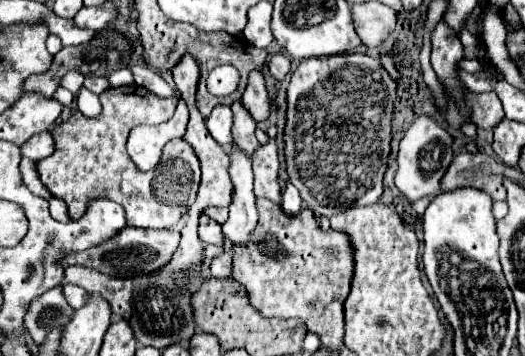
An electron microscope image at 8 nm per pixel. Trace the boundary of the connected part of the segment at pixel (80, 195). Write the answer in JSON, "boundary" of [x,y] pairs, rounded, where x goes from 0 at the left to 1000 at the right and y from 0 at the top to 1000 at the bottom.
{"boundary":[[[257,239],[211,244],[189,272],[196,295],[189,329],[170,334],[158,317],[143,312],[124,346],[97,362],[97,379],[105,390],[105,424],[101,435],[70,458],[82,520],[97,537],[101,553],[112,553],[128,570],[135,615],[150,615],[173,559],[200,553],[238,581],[242,632],[250,638],[333,638],[337,559],[345,553],[345,542],[364,542],[364,508],[383,503],[379,452],[364,407],[349,390],[337,396],[337,441],[318,441],[318,452],[307,452],[303,475],[269,486],[242,435],[240,402],[253,357],[307,343],[307,331],[326,331],[341,275],[291,272],[290,261],[269,256]]]}

